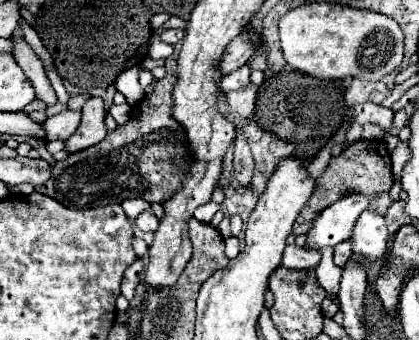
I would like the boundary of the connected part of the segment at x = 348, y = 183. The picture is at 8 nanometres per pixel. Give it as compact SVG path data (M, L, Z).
M361 140L361 142L355 142L355 144L347 146L341 156L331 158L327 170L317 178L313 196L309 198L309 202L303 208L303 212L297 216L297 222L299 224L311 222L317 212L325 210L327 206L331 206L339 198L343 198L347 194L353 194L353 192L367 194L371 198L369 210L375 210L379 214L385 214L387 208L393 204L393 200L389 196L392 184L391 158L389 158L389 150L387 150L385 142L383 140Z

